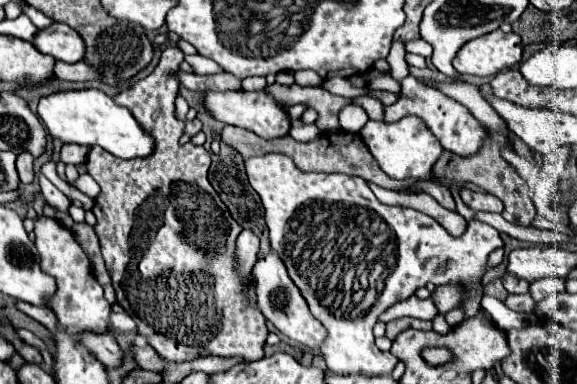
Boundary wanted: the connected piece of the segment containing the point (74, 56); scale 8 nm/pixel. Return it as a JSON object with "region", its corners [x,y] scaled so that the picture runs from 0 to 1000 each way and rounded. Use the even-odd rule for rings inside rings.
{"region":[[[90,60],[80,76],[66,76],[55,102],[55,117],[101,159],[114,164],[142,159],[146,133],[142,96],[114,60]]]}

